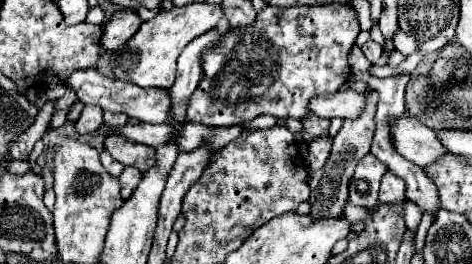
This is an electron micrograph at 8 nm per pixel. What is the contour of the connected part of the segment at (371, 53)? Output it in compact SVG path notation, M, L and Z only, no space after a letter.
M367 41L361 49L363 49L365 57L367 57L371 63L377 63L377 59L379 59L379 57L381 57L381 53L383 53L381 45L377 45L375 41Z

